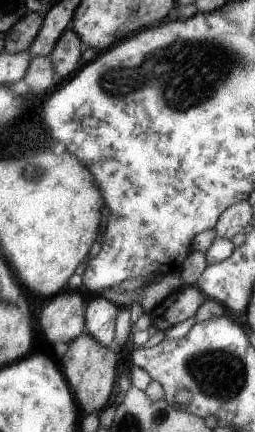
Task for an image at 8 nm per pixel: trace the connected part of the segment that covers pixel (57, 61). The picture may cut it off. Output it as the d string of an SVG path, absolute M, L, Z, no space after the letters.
M69 28L56 42L56 48L50 54L56 72L62 80L72 76L78 70L79 58L83 52L84 45L81 38L73 29Z

